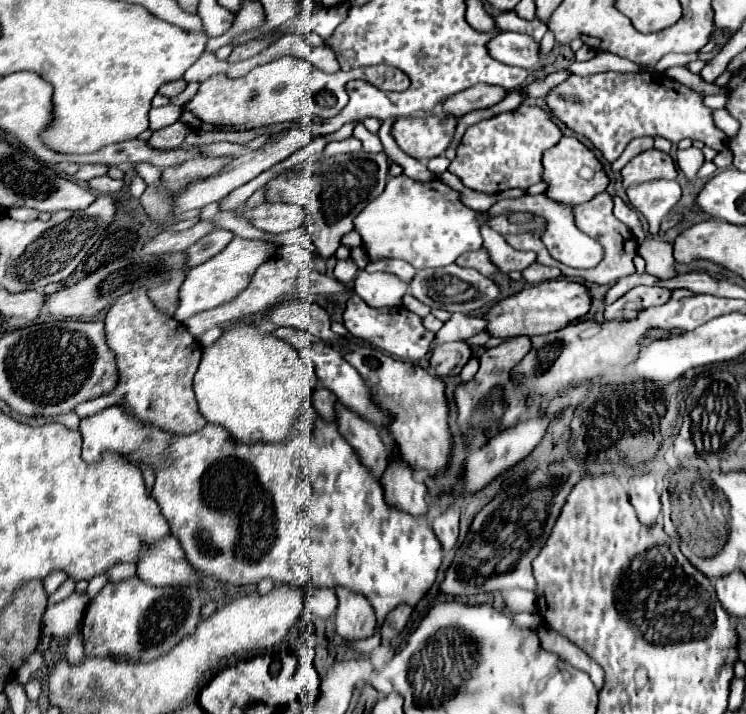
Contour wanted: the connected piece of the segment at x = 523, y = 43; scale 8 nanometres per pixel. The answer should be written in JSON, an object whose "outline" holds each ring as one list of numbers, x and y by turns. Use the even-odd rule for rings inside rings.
{"outline":[[503,32,489,44,489,52,495,60,525,68,535,74,535,80,545,80,547,72,543,68,543,56,539,54,539,50,539,42,535,42,527,34,517,32]]}

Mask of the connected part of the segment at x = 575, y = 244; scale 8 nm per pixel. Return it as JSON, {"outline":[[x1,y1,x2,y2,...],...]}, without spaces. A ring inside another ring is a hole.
{"outline":[[535,194,535,196,523,196,523,198,515,198,515,200,501,200,495,206,489,208,489,212,535,212,539,216,543,216,547,220,547,230,542,235,542,242,553,258,563,262,565,266,571,268,593,268,601,262,603,258,603,248,599,246,597,240,589,238,587,234,583,234,577,224,575,224,575,216,573,216,573,206,571,204,563,204,557,202,553,198,549,198,547,194]]}

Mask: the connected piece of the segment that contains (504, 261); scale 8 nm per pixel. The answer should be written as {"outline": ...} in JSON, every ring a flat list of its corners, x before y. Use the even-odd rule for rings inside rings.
{"outline":[[483,228,483,248,487,250,491,262,499,272,509,274,513,270,525,270,535,262,535,252,519,252,511,248,503,236,491,232,491,228]]}

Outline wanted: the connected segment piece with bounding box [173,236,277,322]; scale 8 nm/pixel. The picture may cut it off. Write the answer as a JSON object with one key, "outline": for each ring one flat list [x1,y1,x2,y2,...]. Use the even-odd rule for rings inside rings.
{"outline":[[235,236,217,256,213,256,207,262,189,270,185,282,181,284,179,302,177,302,177,310,175,310,173,318,177,322,185,322,187,318,191,318,199,312,205,312,227,300,233,300,251,282,251,276,255,274,255,270,275,254,277,254,277,246,271,242,245,240,245,238]]}

